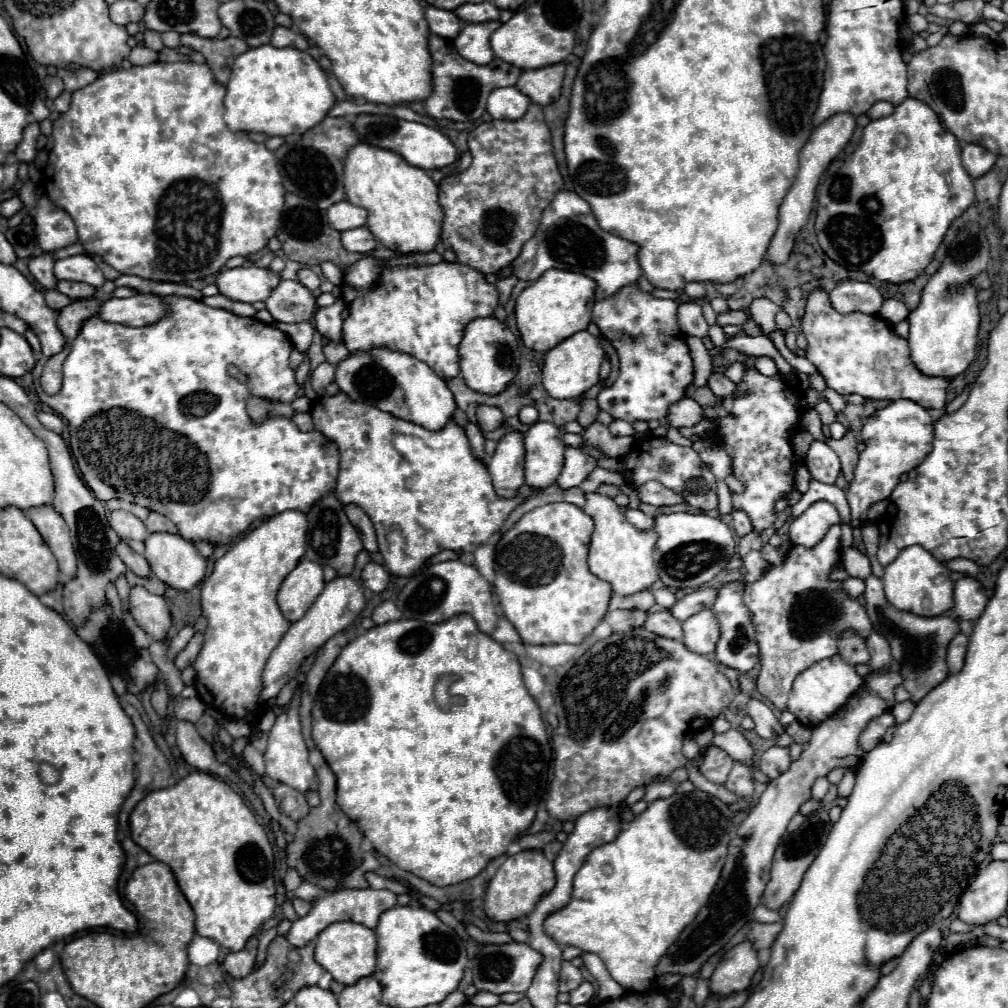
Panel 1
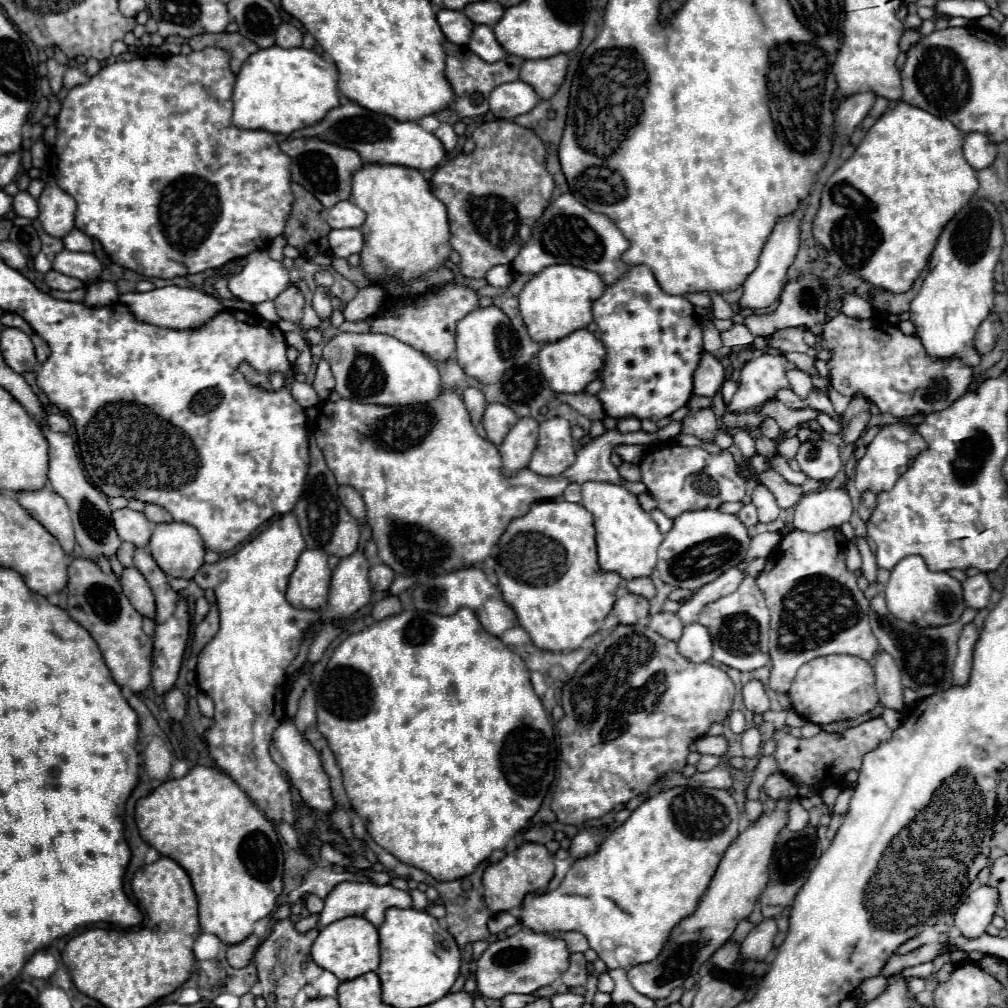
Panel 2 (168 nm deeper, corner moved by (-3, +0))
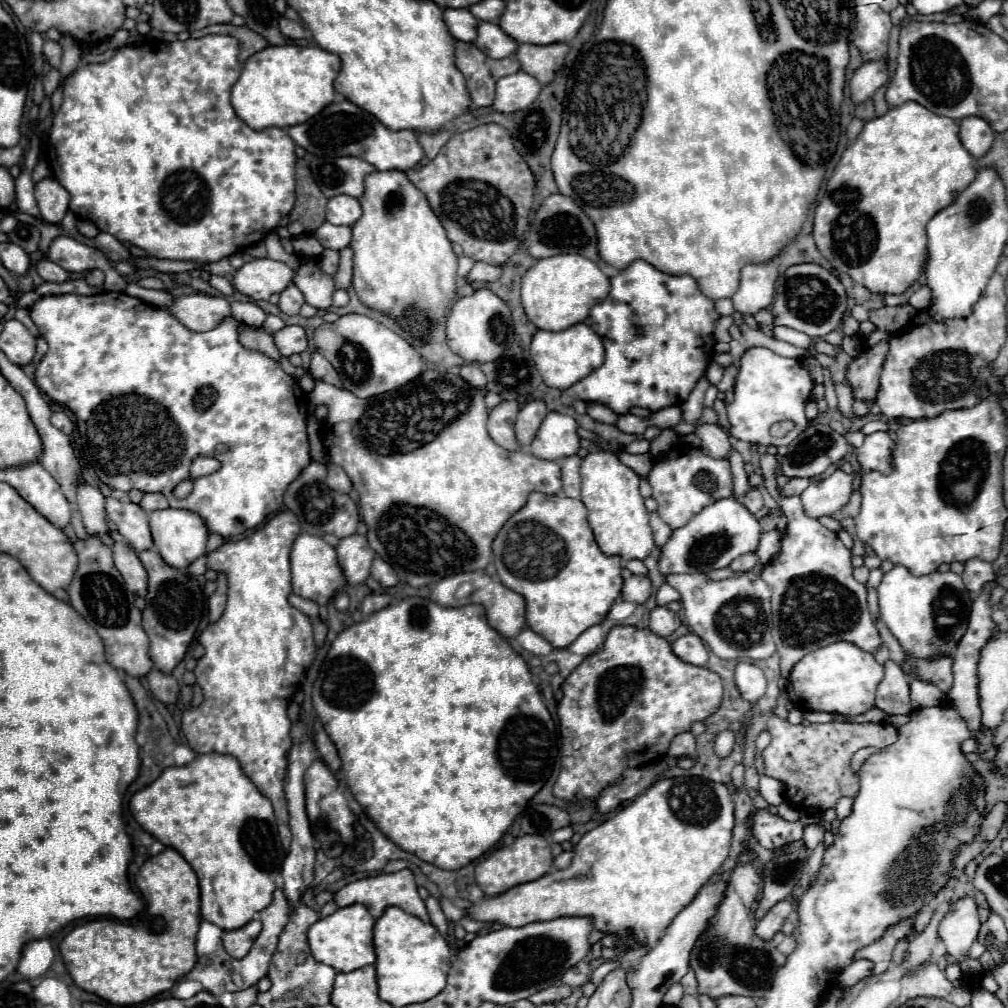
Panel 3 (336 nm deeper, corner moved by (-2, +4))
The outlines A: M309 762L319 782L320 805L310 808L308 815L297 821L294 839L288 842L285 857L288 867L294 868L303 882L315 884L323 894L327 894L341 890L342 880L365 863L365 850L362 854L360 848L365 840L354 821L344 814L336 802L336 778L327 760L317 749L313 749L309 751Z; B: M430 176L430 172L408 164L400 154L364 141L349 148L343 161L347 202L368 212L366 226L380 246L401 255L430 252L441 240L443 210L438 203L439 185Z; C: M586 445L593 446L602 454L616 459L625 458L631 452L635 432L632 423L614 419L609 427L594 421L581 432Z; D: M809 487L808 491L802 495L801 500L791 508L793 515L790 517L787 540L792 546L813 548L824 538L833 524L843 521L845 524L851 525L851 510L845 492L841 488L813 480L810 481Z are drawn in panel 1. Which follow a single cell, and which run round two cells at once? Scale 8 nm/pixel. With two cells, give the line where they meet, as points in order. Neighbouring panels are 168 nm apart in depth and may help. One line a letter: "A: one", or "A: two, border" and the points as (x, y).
A: one
B: one
C: two, border (609, 427), (609, 430), (614, 435), (631, 435), (633, 437)
D: two, border (790, 519), (799, 515), (815, 501), (824, 500), (828, 501), (835, 508), (841, 520)

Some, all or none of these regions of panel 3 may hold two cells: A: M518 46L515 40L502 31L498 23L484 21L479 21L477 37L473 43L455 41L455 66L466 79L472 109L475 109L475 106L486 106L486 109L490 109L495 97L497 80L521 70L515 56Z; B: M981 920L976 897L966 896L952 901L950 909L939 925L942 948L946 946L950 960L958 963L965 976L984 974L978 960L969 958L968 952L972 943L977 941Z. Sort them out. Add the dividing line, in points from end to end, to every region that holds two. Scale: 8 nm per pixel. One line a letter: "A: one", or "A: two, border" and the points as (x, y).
A: two, border (473, 43), (485, 53), (495, 58), (514, 53)
B: one

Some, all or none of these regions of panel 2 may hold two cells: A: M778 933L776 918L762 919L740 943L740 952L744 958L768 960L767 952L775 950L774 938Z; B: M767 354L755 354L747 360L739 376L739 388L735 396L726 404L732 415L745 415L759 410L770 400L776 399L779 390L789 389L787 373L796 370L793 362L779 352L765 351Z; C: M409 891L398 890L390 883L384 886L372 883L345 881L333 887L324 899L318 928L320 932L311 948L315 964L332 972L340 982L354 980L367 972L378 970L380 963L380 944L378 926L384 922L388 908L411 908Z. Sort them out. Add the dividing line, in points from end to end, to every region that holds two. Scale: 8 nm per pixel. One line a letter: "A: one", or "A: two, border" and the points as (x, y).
A: one
B: one
C: two, border (377, 927), (362, 915), (347, 915), (319, 928)

